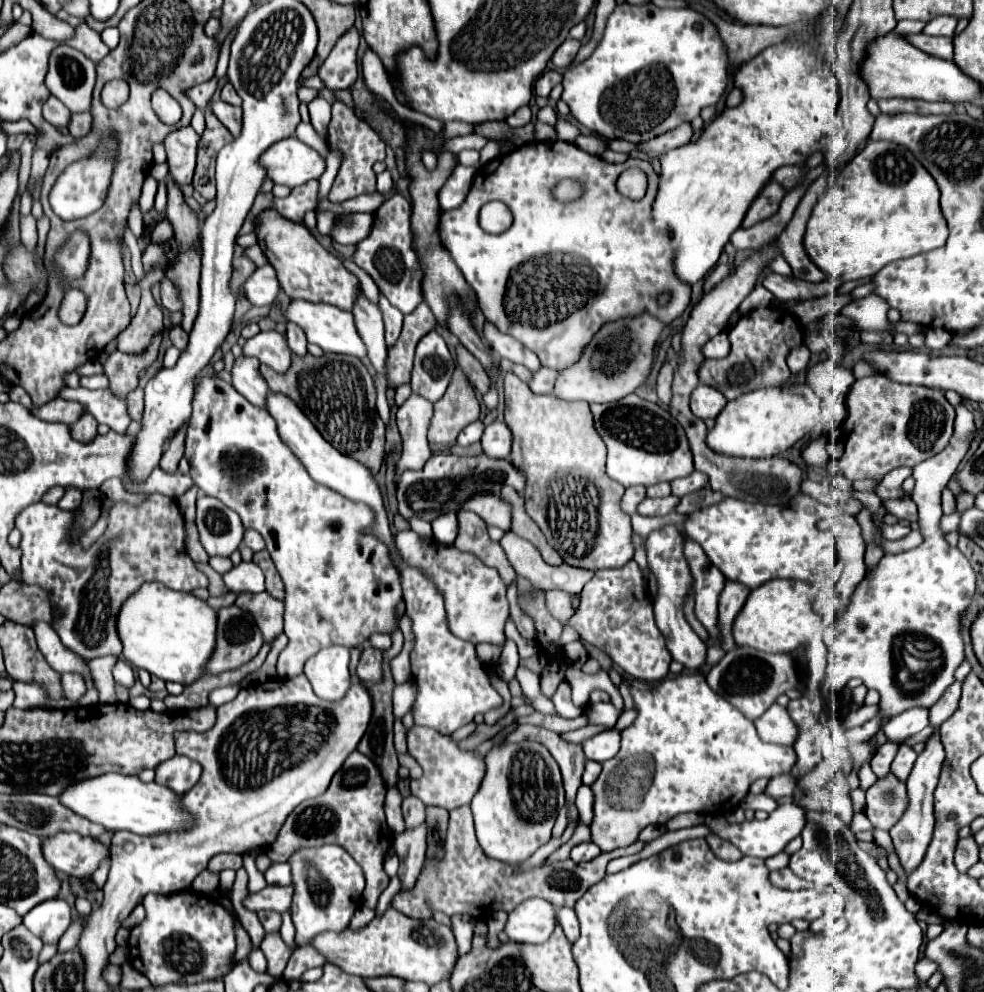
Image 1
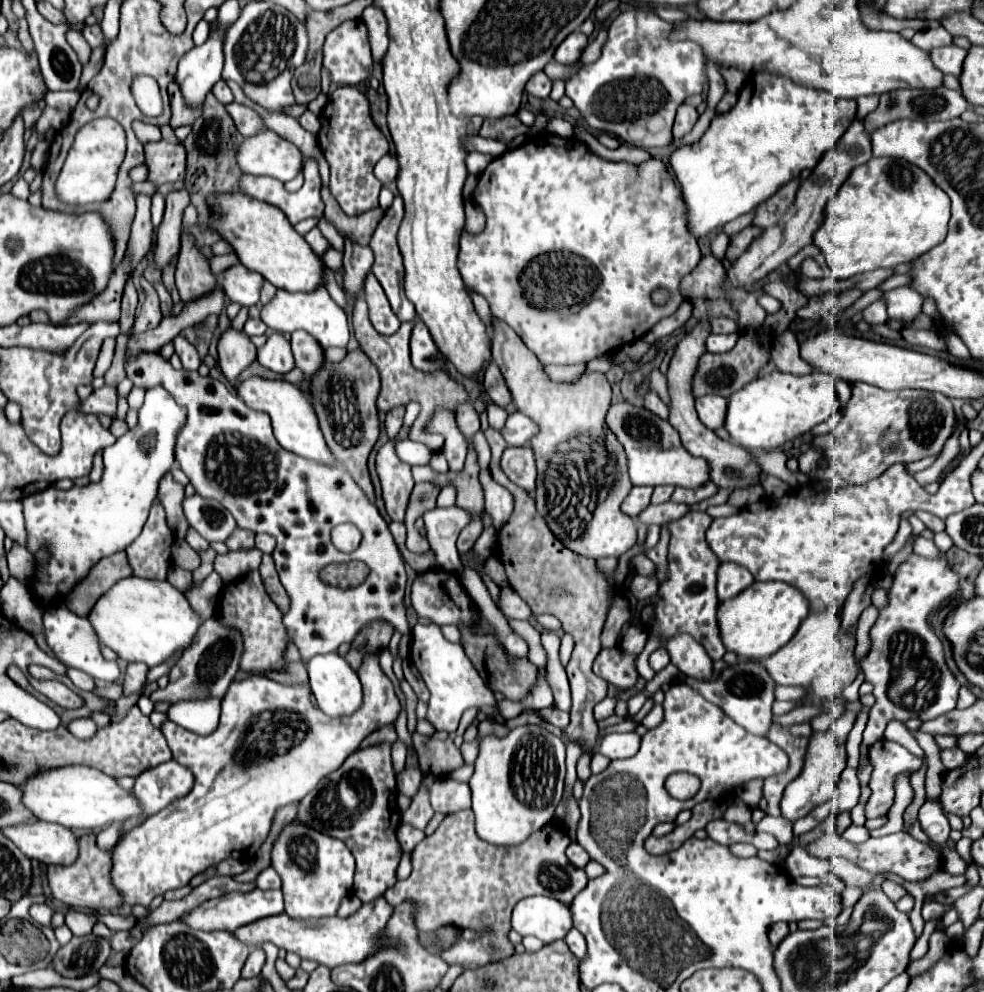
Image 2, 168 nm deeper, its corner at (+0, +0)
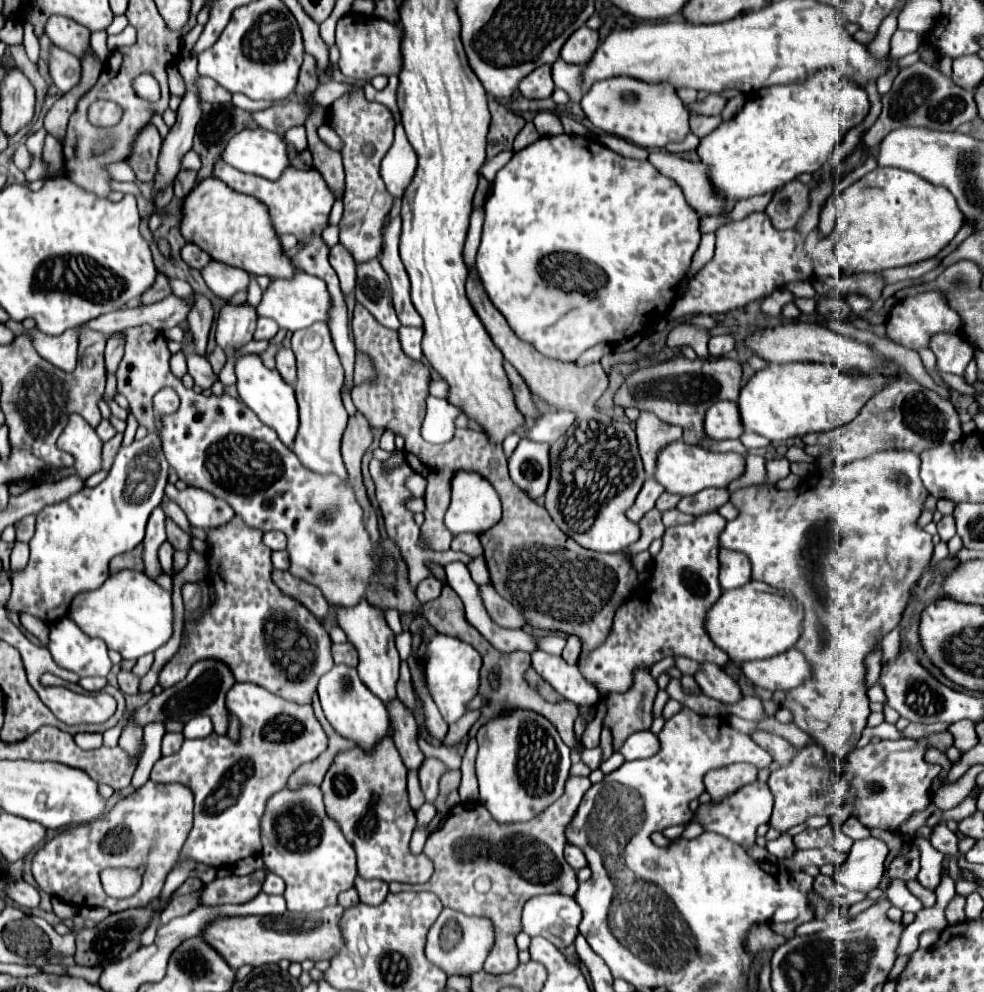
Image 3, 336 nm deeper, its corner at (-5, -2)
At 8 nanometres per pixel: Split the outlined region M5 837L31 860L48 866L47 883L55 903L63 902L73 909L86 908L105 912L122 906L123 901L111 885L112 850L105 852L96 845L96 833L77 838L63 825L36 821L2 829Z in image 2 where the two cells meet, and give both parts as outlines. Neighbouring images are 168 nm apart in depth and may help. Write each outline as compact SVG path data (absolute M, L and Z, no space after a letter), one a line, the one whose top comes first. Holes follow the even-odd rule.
M36 821L2 829L5 837L31 860L47 866L72 865L79 857L78 838L63 825Z
M96 833L78 838L79 857L72 865L48 866L47 883L55 903L63 902L73 909L86 908L105 912L122 906L123 901L115 887L111 885L112 850L105 852L96 845Z

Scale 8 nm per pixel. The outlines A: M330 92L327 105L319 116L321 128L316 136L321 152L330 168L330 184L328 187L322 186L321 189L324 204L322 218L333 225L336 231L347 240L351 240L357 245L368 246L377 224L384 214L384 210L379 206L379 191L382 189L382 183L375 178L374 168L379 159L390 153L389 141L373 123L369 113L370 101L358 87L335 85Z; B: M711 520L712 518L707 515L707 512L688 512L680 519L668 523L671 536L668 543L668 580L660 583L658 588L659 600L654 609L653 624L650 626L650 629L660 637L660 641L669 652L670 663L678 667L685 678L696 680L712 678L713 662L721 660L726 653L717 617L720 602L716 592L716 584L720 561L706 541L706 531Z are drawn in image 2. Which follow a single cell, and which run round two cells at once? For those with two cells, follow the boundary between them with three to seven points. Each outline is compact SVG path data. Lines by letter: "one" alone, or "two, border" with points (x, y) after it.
A: two, border (328, 187), (338, 206), (349, 215), (358, 214), (378, 206)
B: two, border (663, 642), (676, 632), (688, 633), (714, 660)

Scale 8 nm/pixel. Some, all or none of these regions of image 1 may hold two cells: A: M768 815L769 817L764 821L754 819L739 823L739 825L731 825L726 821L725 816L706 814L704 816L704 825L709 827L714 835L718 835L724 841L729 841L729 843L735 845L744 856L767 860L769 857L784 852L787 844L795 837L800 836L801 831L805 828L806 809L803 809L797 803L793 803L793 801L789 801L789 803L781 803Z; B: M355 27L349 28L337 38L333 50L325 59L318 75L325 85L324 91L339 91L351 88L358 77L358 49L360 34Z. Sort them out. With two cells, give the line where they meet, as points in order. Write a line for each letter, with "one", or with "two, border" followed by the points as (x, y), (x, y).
A: one
B: one

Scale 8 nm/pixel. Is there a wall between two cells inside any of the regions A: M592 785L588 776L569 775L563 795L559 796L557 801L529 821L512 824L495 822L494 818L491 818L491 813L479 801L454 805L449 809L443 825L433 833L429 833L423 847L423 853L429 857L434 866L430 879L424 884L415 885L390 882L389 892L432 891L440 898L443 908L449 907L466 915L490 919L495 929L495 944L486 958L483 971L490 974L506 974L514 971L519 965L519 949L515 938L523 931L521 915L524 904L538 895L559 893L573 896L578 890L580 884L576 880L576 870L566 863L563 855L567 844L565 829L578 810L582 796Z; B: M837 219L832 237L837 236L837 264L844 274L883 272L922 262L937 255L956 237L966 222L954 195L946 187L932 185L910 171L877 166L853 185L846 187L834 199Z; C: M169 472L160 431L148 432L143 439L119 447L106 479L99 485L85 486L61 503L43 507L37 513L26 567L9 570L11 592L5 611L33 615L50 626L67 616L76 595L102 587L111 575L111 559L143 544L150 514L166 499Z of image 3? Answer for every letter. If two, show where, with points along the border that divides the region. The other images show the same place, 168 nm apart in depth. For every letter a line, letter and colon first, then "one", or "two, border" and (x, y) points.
A: one
B: one
C: one

